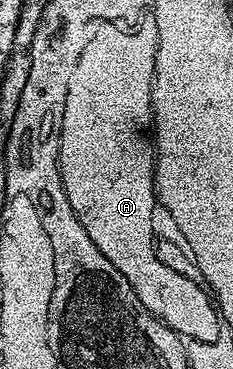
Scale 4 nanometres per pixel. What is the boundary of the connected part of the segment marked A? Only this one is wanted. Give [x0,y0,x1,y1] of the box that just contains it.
[60,21,216,342]

